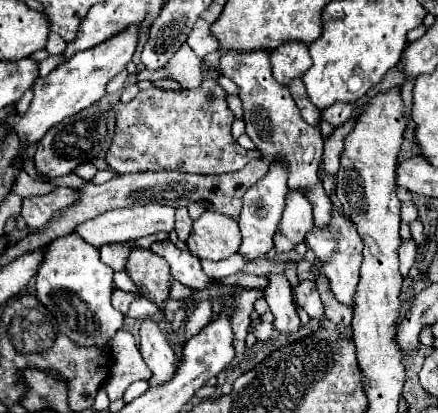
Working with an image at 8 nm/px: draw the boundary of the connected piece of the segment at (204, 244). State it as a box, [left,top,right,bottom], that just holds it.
[187,211,241,259]

